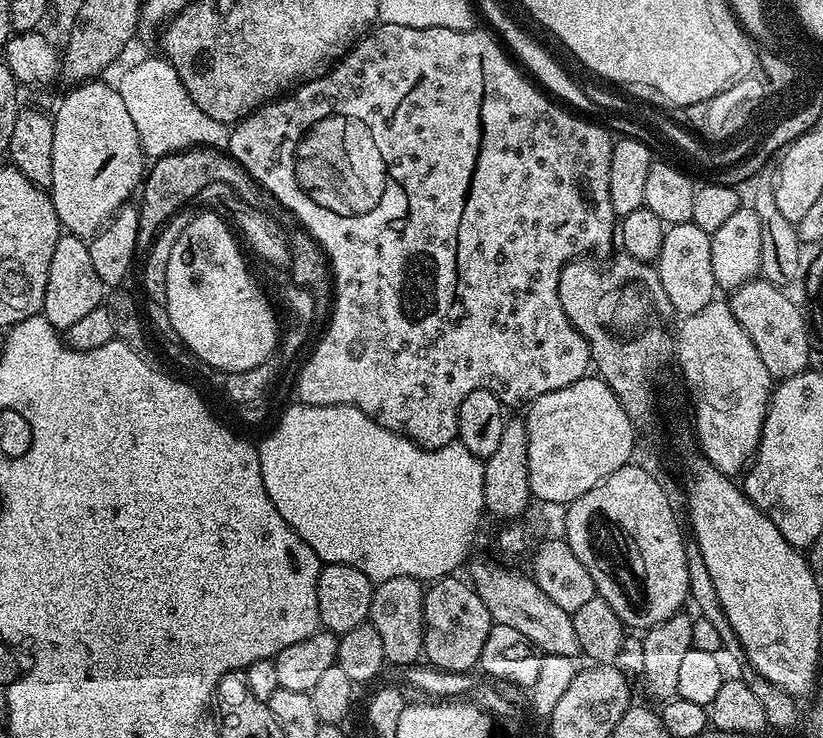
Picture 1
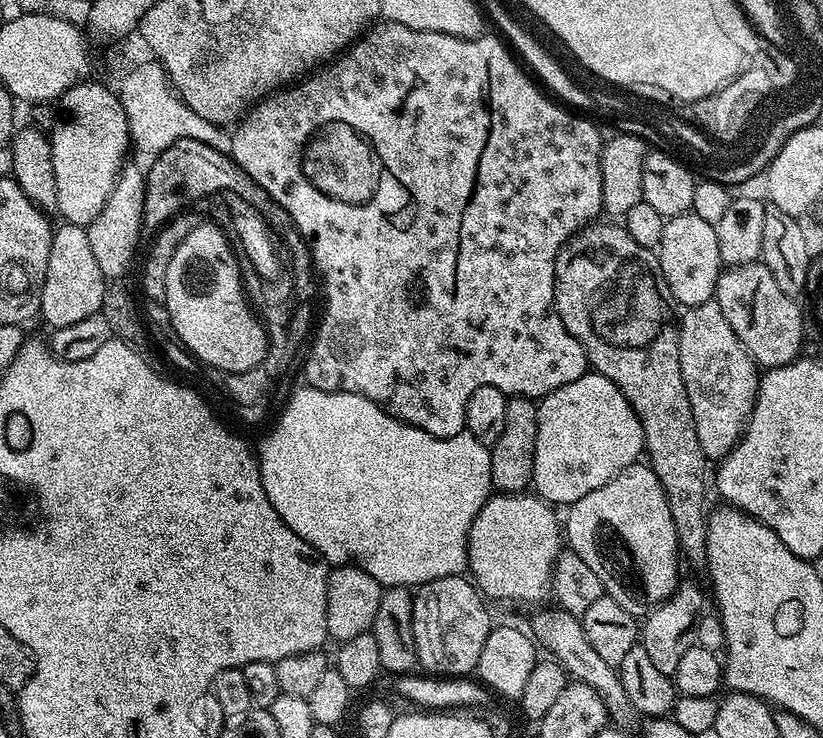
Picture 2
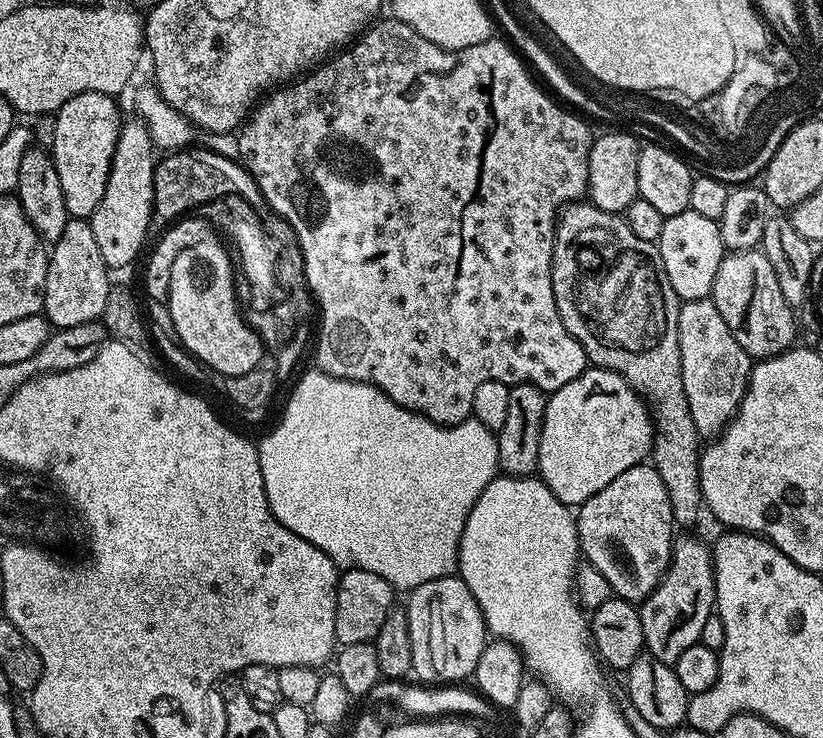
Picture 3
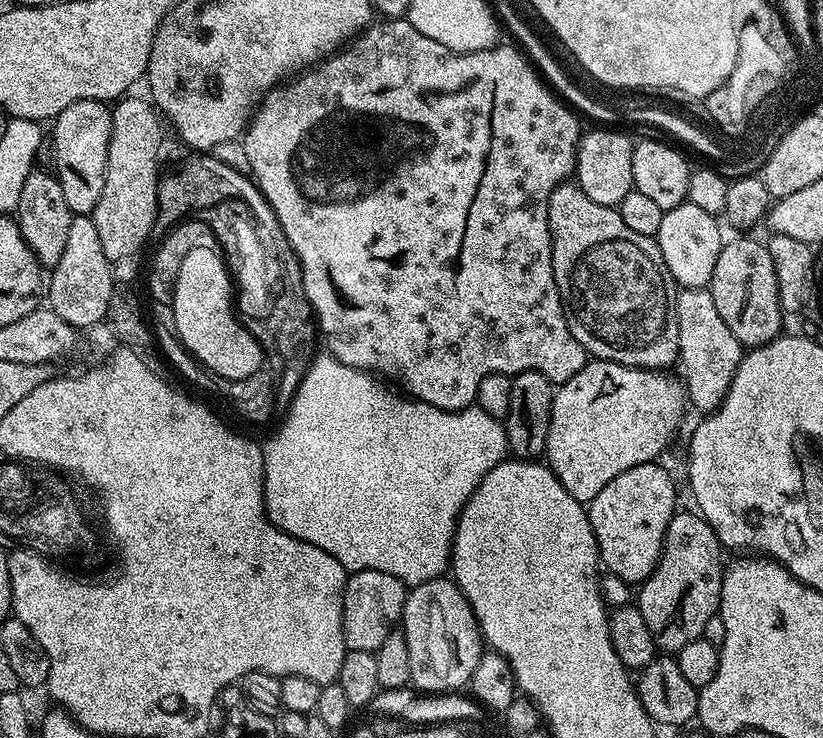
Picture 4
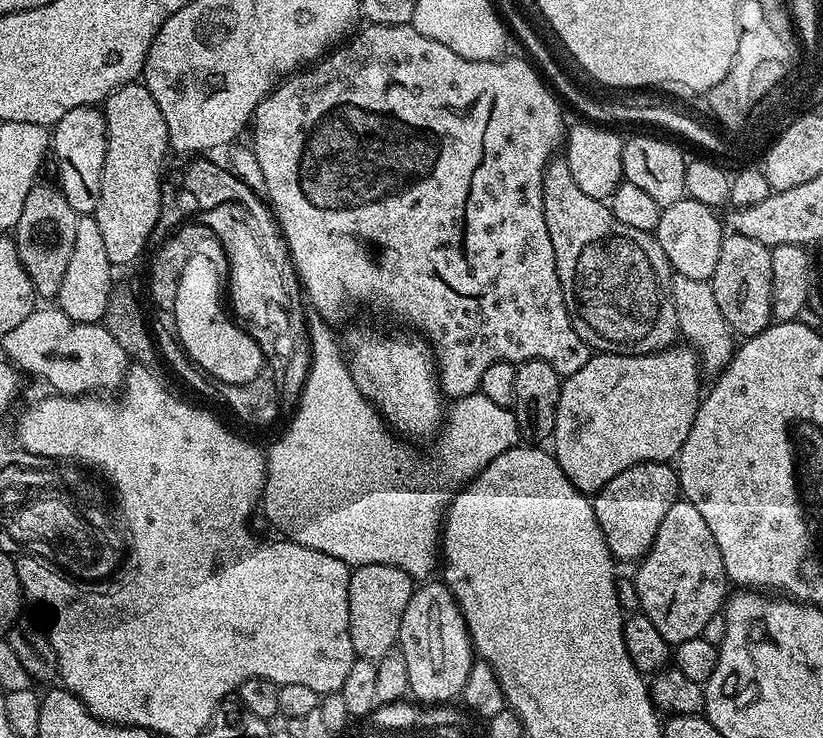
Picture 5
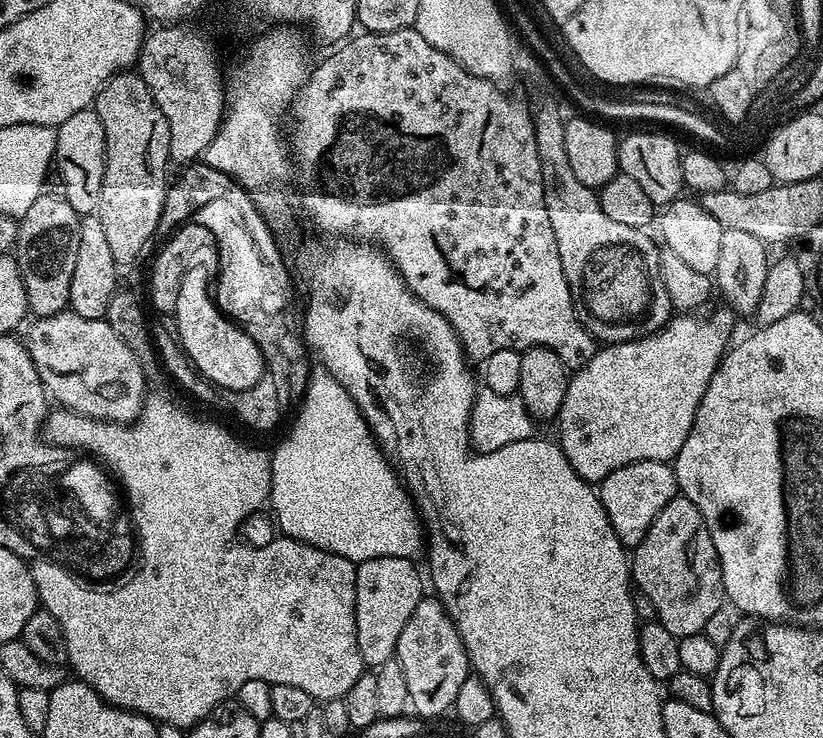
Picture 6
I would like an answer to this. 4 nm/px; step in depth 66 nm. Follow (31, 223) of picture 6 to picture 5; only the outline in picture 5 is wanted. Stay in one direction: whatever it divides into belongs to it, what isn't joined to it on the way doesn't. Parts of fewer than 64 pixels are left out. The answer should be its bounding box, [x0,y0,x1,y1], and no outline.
[14,184,79,299]

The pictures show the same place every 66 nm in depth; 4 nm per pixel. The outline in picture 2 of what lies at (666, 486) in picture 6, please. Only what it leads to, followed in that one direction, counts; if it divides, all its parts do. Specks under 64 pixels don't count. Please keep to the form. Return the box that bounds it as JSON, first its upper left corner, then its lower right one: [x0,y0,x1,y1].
[562,463,682,618]

